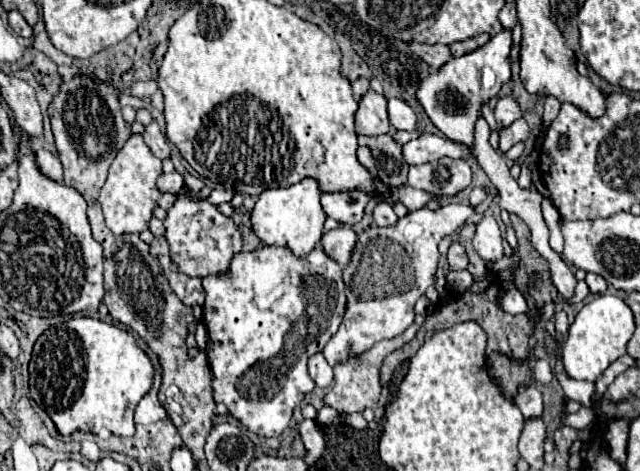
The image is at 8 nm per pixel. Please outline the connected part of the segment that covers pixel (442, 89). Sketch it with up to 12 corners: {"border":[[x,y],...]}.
{"border":[[511,31],[449,59],[415,93],[473,151],[481,107],[511,79]]}

